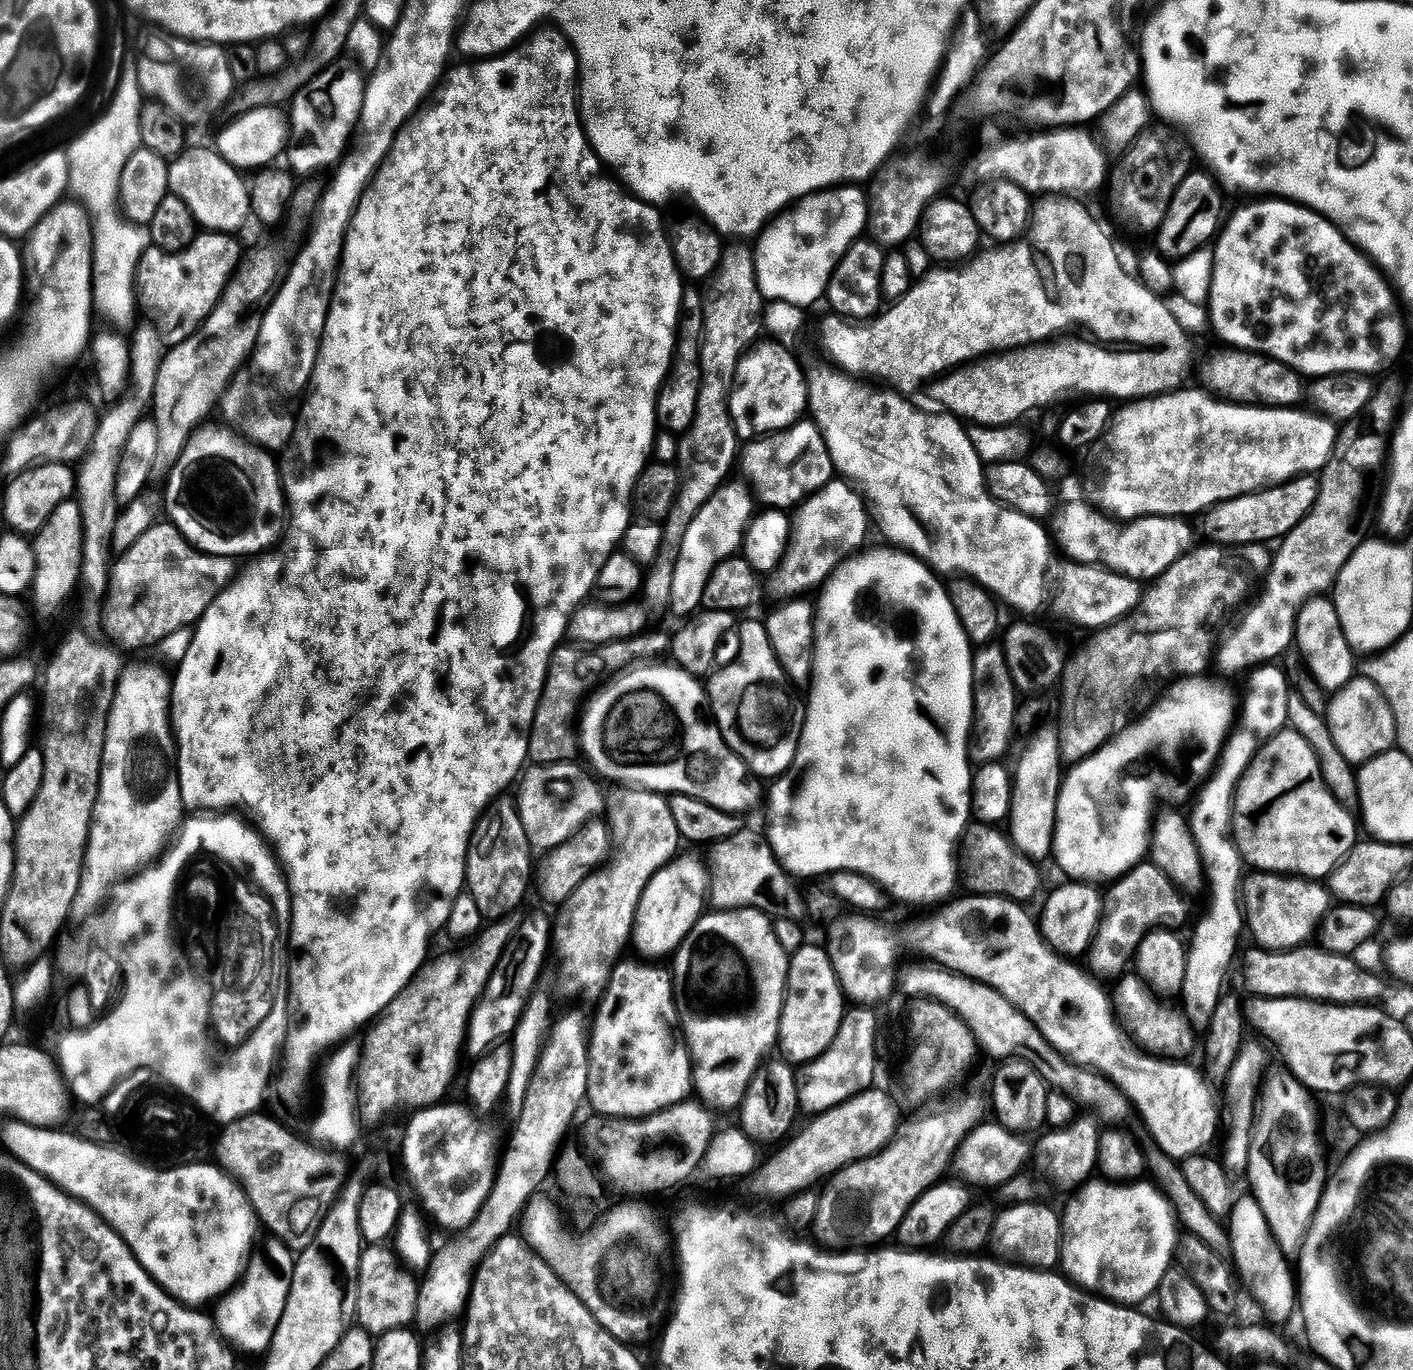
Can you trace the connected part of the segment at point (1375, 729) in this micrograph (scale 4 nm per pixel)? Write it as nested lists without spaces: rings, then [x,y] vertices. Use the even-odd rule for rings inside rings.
[[[1356,676],[1345,687],[1333,693],[1329,700],[1324,710],[1324,717],[1338,752],[1352,768],[1363,767],[1374,755],[1373,734],[1389,731],[1393,708],[1388,698],[1383,695],[1375,679],[1368,676],[1366,678]]]

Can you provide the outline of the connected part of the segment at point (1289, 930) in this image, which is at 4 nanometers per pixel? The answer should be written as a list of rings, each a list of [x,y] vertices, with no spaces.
[[[1258,871],[1243,877],[1242,907],[1247,935],[1252,935],[1268,952],[1290,952],[1307,945],[1311,941],[1308,939],[1317,935],[1333,904],[1327,887],[1315,880]]]

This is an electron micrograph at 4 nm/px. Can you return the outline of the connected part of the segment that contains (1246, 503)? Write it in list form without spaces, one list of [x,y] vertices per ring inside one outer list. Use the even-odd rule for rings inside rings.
[[[1309,474],[1275,488],[1266,488],[1263,492],[1252,492],[1248,496],[1239,496],[1237,500],[1227,500],[1203,513],[1204,532],[1212,539],[1209,541],[1213,545],[1227,546],[1232,550],[1236,550],[1239,544],[1268,544],[1271,540],[1279,541],[1300,525],[1316,503],[1319,493],[1319,479]]]

